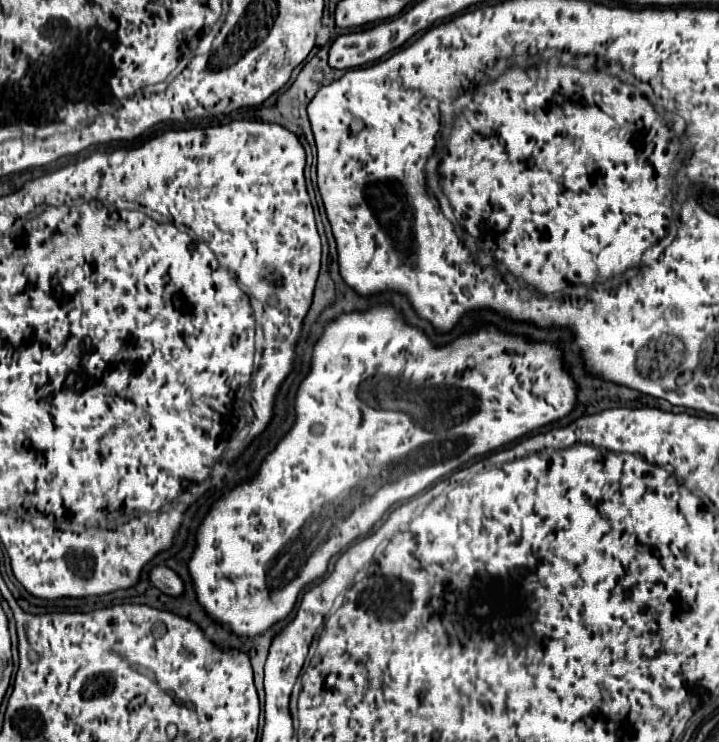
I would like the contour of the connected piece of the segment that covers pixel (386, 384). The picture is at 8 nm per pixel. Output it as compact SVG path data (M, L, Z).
M374 306L374 308L372 308L372 310L368 310L368 312L342 314L338 320L334 320L334 322L330 322L330 324L326 326L326 330L324 330L322 338L320 338L320 340L318 340L318 344L314 346L314 354L312 354L312 370L310 370L308 378L304 378L304 382L300 384L298 394L296 394L296 414L298 414L298 420L295 421L292 429L290 429L286 434L287 437L283 437L282 442L276 446L276 450L274 450L274 452L272 452L272 454L262 462L258 476L256 476L254 480L250 480L250 482L244 482L242 486L238 486L238 488L234 488L230 494L226 494L222 500L218 500L218 502L212 506L212 510L208 512L206 520L202 522L202 526L198 528L198 546L196 546L196 550L194 550L192 560L190 560L190 574L192 574L192 580L194 580L194 584L196 584L198 602L204 606L204 610L208 612L208 616L212 616L214 620L218 620L218 622L222 622L222 624L230 626L230 628L232 628L232 632L236 632L236 634L240 634L240 636L254 636L254 634L262 634L262 632L264 632L264 630L268 630L274 622L284 620L284 618L292 612L292 608L294 608L294 604L296 604L296 598L298 598L300 590L302 590L308 582L316 580L318 576L322 576L322 574L326 572L326 568L328 568L328 560L330 560L334 554L338 554L340 550L344 550L344 548L346 548L354 538L358 538L358 536L366 536L366 534L372 530L372 526L374 526L376 522L380 522L384 519L390 509L397 505L396 502L407 501L408 498L416 496L418 492L422 492L422 490L430 488L436 480L440 480L442 476L446 476L446 474L450 474L452 470L460 468L462 464L470 462L472 458L476 458L476 456L484 456L484 454L490 454L490 452L494 452L494 450L496 450L496 448L500 448L500 446L506 446L506 444L510 444L510 442L514 442L514 440L518 440L518 438L522 438L522 436L526 436L526 434L530 434L530 432L534 432L534 430L538 430L538 428L542 428L542 426L546 426L546 424L550 424L550 422L554 422L554 420L558 420L558 418L564 418L566 414L570 414L570 412L572 412L574 404L576 404L576 384L574 384L572 376L570 376L570 374L564 370L564 366L562 366L562 350L560 350L560 344L528 342L526 338L520 338L520 336L506 336L506 334L498 332L496 328L480 328L480 330L478 330L478 332L474 332L474 334L460 336L454 344L448 344L448 346L438 348L438 346L434 346L434 344L428 340L428 336L426 336L426 334L422 334L420 330L416 330L416 328L412 328L412 326L406 326L406 324L404 324L404 320L396 314L396 310L394 310L392 306Z

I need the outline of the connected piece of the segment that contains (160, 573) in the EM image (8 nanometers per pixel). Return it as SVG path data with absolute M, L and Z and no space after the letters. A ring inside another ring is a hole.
M156 566L150 572L150 580L156 588L160 588L168 596L182 596L184 594L184 582L180 580L180 576L174 570L170 570L166 566Z

